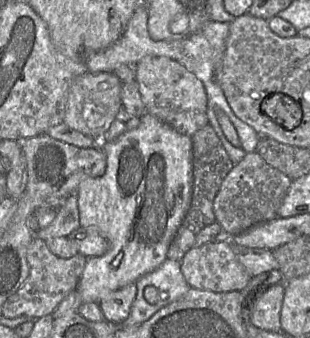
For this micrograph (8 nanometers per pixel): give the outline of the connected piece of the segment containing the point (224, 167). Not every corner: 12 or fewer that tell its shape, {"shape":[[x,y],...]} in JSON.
{"shape":[[210,124],[193,142],[191,205],[167,252],[180,262],[215,222],[234,163]]}

